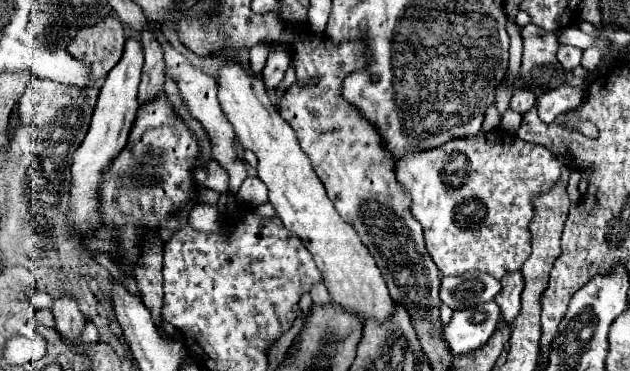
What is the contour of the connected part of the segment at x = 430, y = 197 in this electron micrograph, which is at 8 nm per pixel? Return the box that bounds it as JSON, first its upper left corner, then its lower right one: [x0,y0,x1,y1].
[395,132,561,280]

